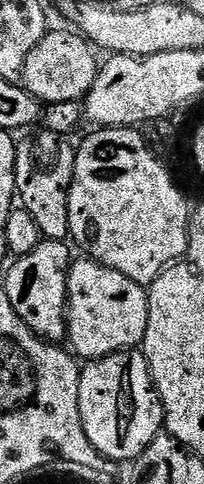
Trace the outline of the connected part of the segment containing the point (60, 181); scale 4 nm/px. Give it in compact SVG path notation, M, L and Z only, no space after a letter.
M37 131L37 136L32 136L29 140L21 139L16 146L16 195L19 203L38 222L38 230L45 240L69 239L70 230L70 186L74 178L74 162L76 161L76 148L73 141L66 136L59 136L53 132Z

